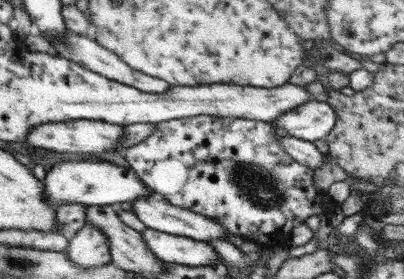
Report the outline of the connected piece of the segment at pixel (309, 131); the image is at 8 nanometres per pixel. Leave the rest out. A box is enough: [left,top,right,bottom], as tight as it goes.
[271,99,337,143]

